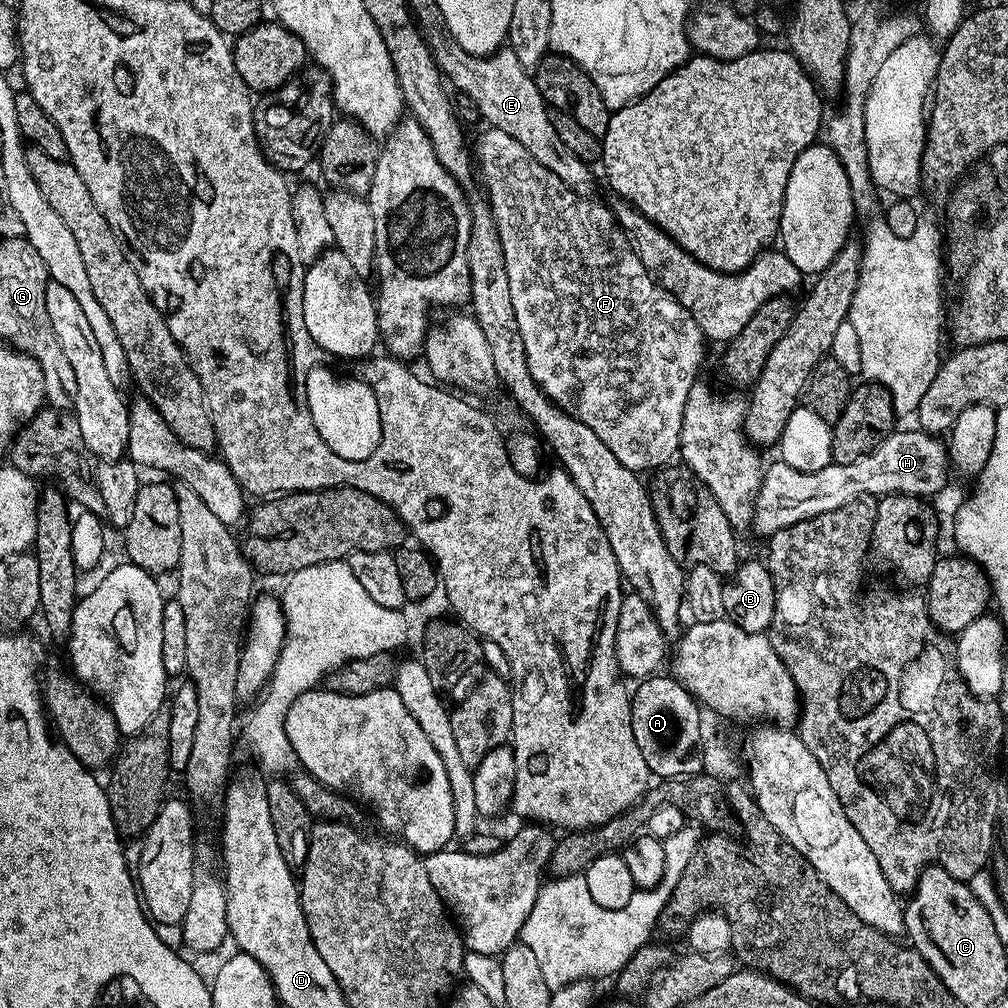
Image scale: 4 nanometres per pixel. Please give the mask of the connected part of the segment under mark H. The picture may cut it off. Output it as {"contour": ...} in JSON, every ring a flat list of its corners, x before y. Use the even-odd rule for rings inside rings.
{"contour":[[893,430,878,446,874,446,874,450,870,450,870,454,862,454,862,458,854,458,854,462,849,464,827,464,817,472,794,470,794,466,786,466,782,462,775,462,769,468,767,465,760,477,756,499,752,502,751,531,767,538,786,526,794,526,794,522,838,510,861,498,897,494,932,498,928,496,942,491,950,477,948,449,945,441,933,433,915,431]]}

